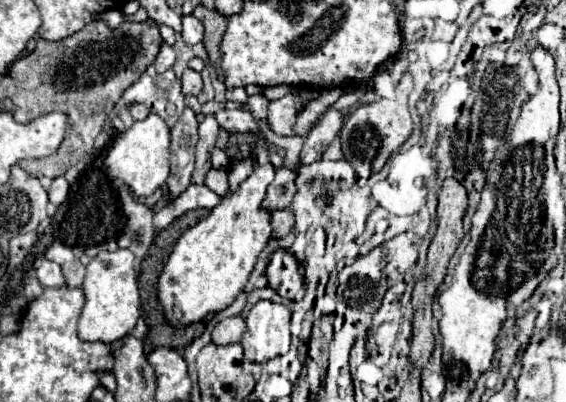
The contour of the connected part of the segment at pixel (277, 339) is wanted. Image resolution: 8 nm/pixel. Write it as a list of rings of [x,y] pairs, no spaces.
[[[260,300],[246,316],[250,340],[244,340],[244,356],[250,362],[268,362],[290,350],[290,310],[284,304]]]

